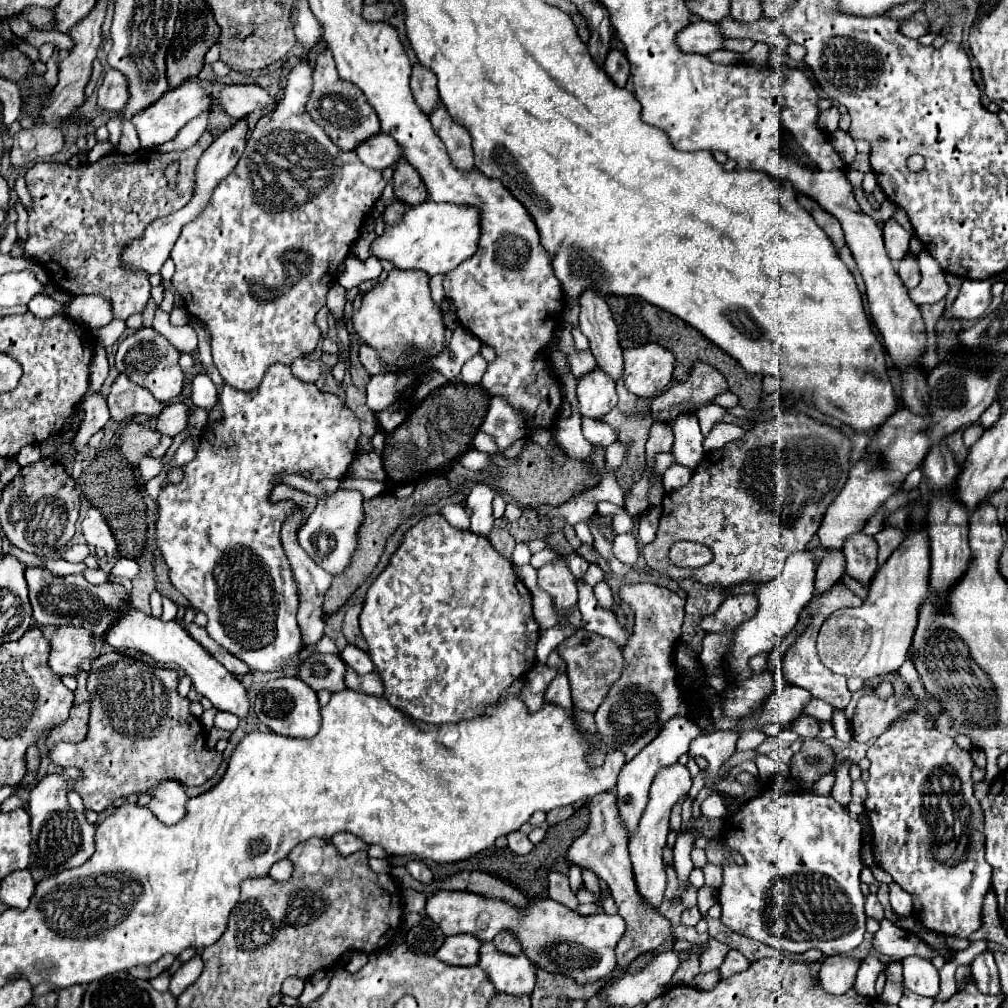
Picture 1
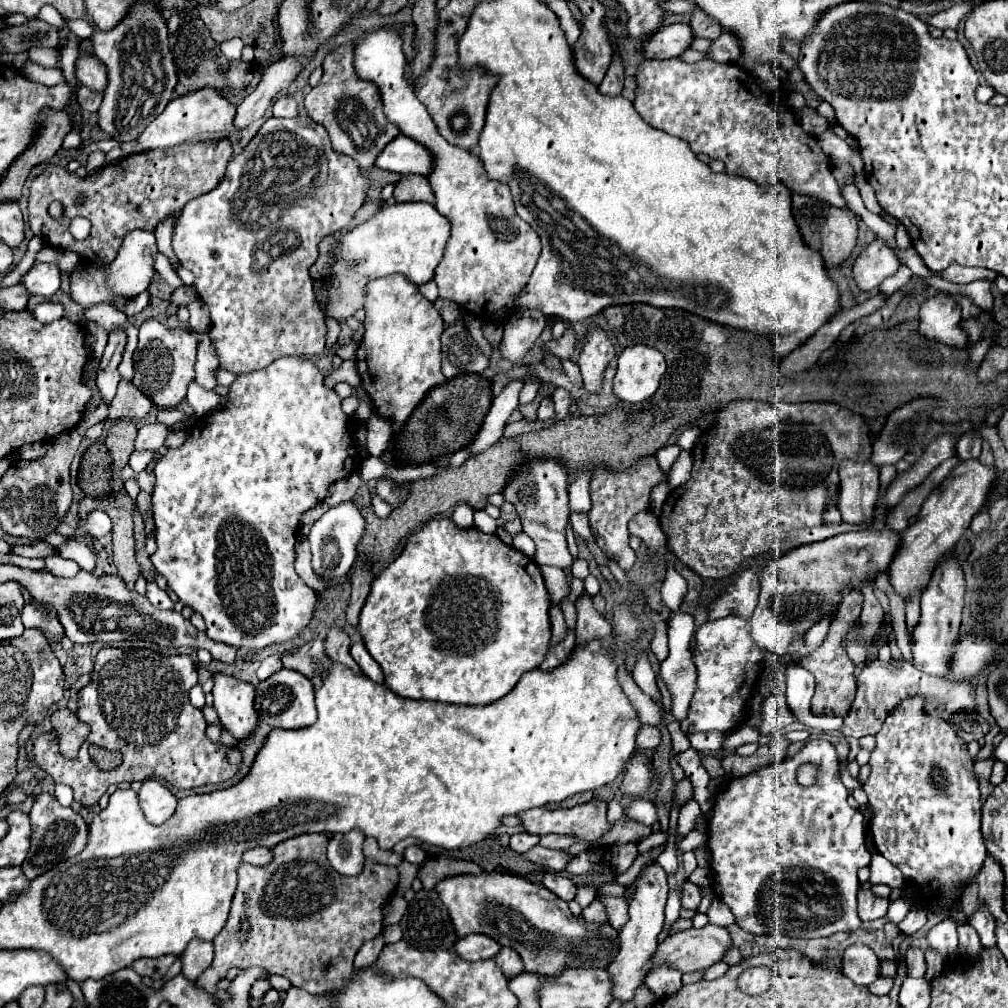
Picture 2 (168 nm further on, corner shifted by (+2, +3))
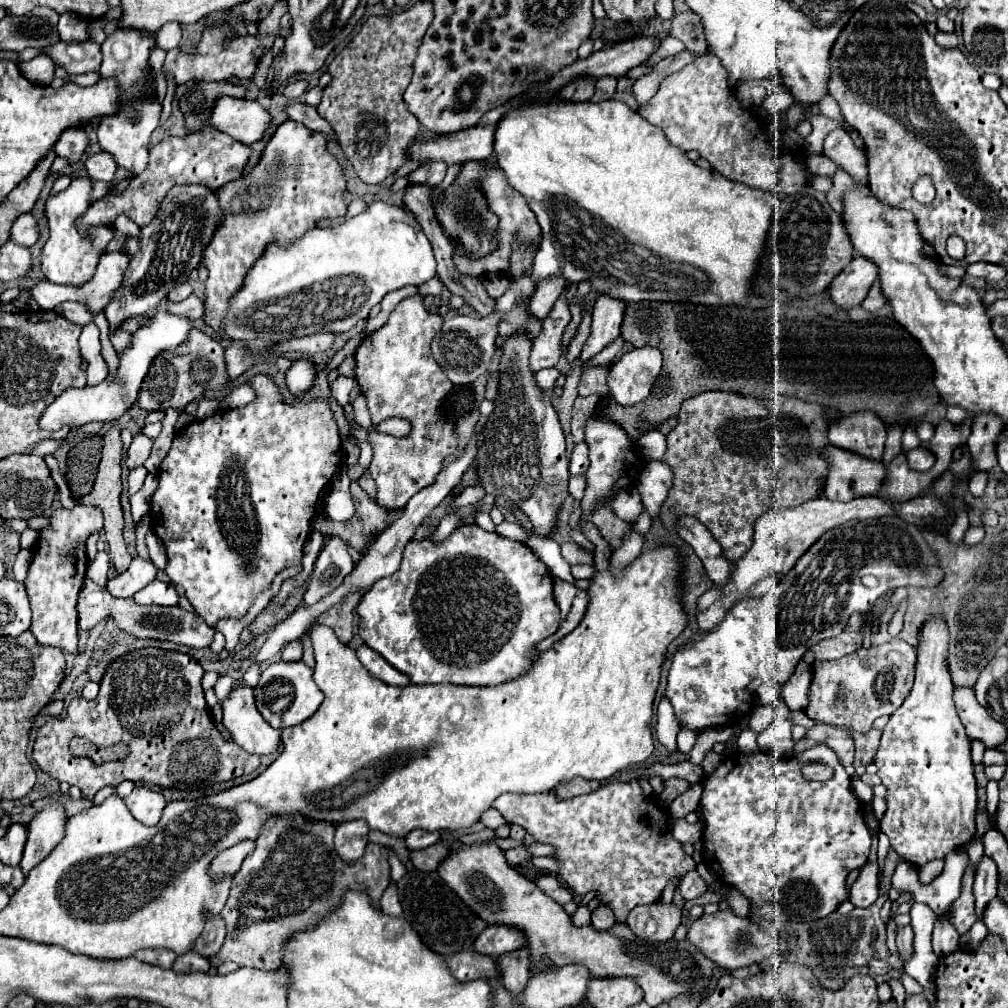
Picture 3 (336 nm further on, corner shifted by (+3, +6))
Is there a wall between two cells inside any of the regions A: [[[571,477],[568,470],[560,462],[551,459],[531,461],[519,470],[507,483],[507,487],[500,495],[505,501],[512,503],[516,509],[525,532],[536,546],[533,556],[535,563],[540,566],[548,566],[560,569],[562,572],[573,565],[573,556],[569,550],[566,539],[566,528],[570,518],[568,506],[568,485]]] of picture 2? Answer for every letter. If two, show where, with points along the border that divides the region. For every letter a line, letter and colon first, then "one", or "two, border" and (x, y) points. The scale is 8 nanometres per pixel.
A: one

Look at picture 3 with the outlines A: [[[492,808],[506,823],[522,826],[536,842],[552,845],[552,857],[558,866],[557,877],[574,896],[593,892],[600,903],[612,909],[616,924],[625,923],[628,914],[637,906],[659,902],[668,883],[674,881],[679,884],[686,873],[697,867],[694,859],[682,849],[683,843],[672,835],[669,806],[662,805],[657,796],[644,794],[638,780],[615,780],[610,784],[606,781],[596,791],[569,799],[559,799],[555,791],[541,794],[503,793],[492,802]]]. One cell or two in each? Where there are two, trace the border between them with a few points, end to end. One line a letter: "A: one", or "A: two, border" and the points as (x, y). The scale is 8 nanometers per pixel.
A: one

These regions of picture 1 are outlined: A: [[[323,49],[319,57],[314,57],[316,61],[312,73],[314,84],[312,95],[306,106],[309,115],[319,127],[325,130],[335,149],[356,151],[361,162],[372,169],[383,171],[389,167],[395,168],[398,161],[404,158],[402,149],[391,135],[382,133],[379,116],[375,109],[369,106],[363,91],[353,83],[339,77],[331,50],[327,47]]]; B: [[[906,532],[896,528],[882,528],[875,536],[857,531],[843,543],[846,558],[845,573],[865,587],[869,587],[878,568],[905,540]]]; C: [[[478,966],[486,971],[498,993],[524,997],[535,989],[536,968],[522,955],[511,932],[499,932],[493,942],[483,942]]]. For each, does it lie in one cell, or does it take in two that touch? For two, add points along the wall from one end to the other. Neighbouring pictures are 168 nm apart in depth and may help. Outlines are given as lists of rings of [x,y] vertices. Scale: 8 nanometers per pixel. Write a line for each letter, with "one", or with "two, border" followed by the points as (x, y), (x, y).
A: two, border (381, 132), (366, 138), (354, 150)
B: two, border (875, 536), (877, 546), (876, 565), (878, 567)
C: two, border (492, 942), (500, 952), (512, 955), (521, 954)

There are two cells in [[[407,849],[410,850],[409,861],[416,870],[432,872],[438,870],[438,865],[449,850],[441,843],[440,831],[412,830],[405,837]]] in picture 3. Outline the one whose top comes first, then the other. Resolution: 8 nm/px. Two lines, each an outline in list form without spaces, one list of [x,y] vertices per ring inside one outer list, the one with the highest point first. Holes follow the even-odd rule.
[[[412,830],[405,837],[408,850],[424,849],[441,842],[440,831]]]
[[[441,843],[426,847],[424,849],[410,850],[409,861],[413,863],[416,870],[432,872],[438,870],[438,865],[445,857],[448,857],[449,850]]]

